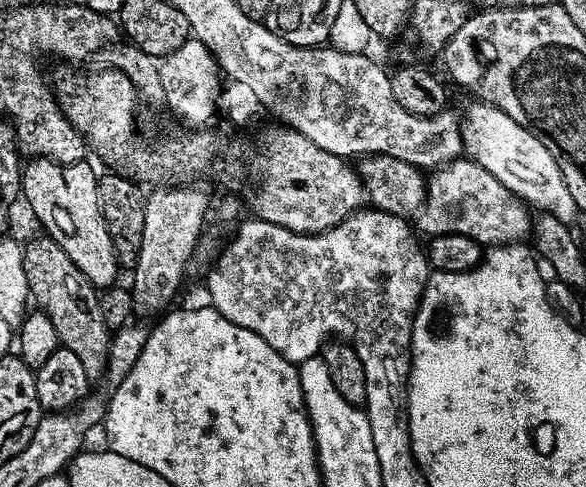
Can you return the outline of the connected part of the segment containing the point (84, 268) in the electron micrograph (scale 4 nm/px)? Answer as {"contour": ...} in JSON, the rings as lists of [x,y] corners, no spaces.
{"contour":[[[35,158],[26,161],[23,166],[21,188],[24,201],[29,201],[34,216],[41,221],[41,226],[45,229],[42,231],[53,238],[55,244],[59,244],[59,248],[63,248],[63,252],[71,256],[71,260],[75,260],[75,268],[79,268],[79,272],[83,272],[83,276],[87,276],[87,280],[93,286],[108,288],[118,281],[119,263],[115,256],[115,248],[111,244],[105,217],[101,214],[101,205],[97,195],[98,175],[93,174],[89,165],[88,161],[84,161],[64,166],[58,162],[52,162],[50,158]]]}

